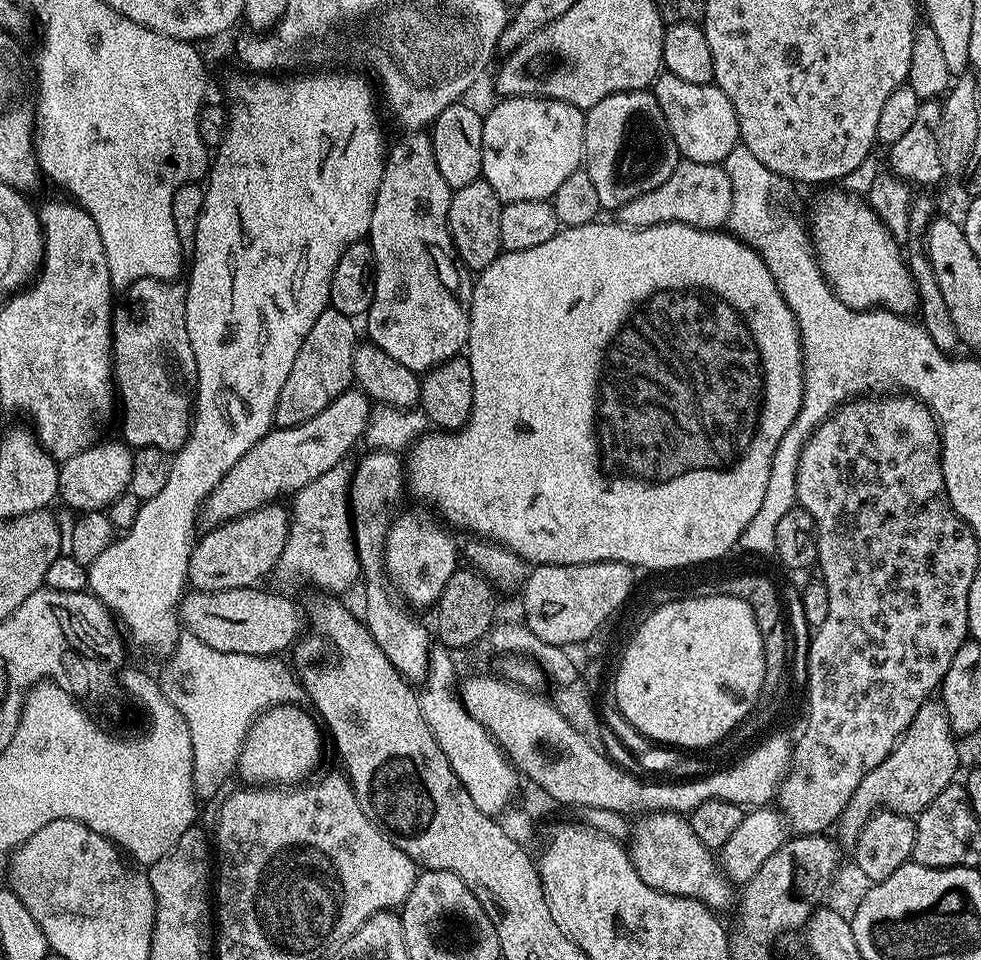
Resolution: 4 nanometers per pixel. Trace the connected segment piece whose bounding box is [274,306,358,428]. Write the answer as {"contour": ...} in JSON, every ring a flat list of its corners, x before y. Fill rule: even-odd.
{"contour":[[330,306,325,308,322,314,310,326,310,334,304,336,302,346,298,350,300,360,294,358,290,366,289,374,292,380,286,378,288,388,282,386,277,398,274,424,278,428,293,428,326,410,334,398,338,398,344,392,353,387,354,377,352,374,352,363,356,353,358,337,353,317,342,314],[296,412,304,412,304,416,296,416]]}

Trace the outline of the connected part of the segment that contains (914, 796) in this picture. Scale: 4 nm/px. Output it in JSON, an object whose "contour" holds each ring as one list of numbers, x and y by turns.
{"contour":[[936,698,925,699,887,758,878,762,878,766,870,769,862,782,858,782,858,788,840,814,839,843,845,849,855,849,856,839,860,837,864,823,881,809,903,816,919,817,920,811,930,806,930,802,934,802,934,798,938,798,938,794,942,794,942,790,949,788,957,779,956,767,960,764,960,752,956,749,956,743,958,740,943,703]]}

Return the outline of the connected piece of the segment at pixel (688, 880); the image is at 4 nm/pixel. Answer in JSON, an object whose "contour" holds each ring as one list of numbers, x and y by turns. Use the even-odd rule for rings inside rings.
{"contour":[[650,812,641,817,641,820,630,828,630,836,632,832,630,855,632,865,638,870,638,878,642,878,646,886,664,892,667,896,685,896,687,900,698,900,713,910,726,907,734,891,733,885,724,875,717,857,694,834,691,823,678,812]]}

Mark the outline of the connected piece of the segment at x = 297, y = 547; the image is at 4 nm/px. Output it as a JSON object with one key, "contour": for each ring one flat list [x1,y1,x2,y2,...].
{"contour":[[339,463,330,467,295,491,290,507,287,542,274,569,275,576,282,581,288,582,300,576,316,584,321,591,338,594,336,592,357,580,360,564,352,536,351,471,345,466]]}

